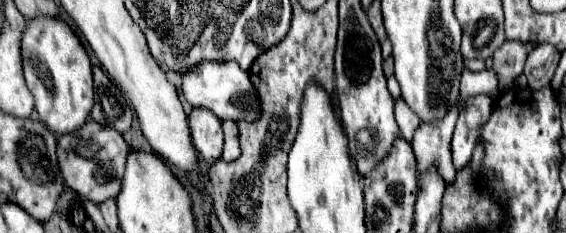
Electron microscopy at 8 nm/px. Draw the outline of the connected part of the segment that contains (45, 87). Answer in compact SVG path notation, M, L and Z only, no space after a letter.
M50 16L28 20L22 36L22 66L40 120L56 134L78 130L94 106L94 90L92 64L74 30L66 22Z

